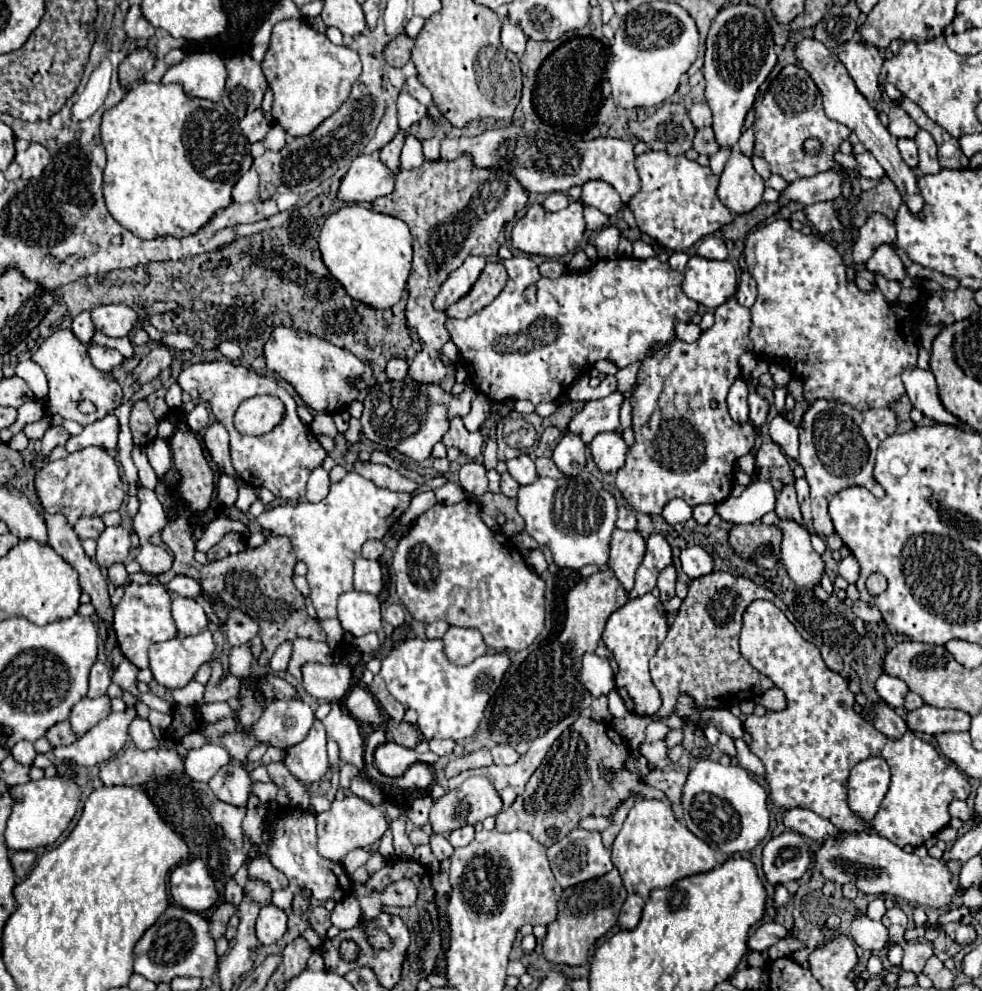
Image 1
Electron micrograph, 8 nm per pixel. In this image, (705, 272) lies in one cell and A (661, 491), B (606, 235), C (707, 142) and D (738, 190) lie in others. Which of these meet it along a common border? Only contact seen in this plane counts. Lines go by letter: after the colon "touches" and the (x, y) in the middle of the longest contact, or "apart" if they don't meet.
A: touches (724, 302)
B: apart
C: apart
D: apart

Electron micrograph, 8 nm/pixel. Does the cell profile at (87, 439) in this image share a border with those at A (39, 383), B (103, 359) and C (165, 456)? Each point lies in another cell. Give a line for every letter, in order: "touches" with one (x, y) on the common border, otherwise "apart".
A: apart
B: apart
C: apart

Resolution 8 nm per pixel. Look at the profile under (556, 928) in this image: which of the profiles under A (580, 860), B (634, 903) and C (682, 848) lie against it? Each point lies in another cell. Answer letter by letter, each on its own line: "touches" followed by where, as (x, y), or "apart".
A: touches (589, 879)
B: touches (621, 908)
C: touches (621, 879)

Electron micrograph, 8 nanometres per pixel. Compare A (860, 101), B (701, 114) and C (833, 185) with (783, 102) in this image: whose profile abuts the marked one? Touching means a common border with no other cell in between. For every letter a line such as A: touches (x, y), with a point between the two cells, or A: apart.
A: touches (822, 99)
B: apart
C: touches (814, 174)

